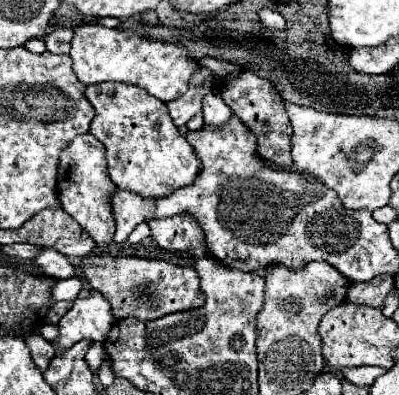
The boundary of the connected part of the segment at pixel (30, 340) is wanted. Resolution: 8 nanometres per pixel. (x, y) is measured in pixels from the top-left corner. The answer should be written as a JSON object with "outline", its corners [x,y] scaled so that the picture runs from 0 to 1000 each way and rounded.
{"outline":[[[65,846],[60,861],[80,891],[85,922],[100,932],[100,942],[110,942],[115,927],[125,927],[125,911],[140,901],[140,881],[120,861],[110,861],[100,846]]]}

